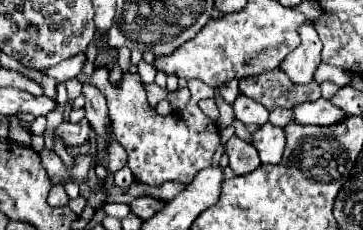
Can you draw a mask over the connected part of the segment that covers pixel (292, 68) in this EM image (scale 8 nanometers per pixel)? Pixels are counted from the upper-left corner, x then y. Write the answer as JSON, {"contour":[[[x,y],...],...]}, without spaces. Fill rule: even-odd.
{"contour":[[[307,22],[299,26],[301,44],[287,54],[287,58],[281,62],[279,68],[297,84],[307,84],[313,80],[313,72],[321,62],[321,42],[315,32],[315,28]]]}

